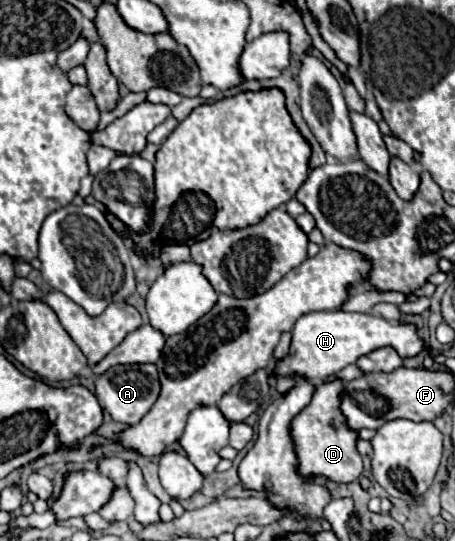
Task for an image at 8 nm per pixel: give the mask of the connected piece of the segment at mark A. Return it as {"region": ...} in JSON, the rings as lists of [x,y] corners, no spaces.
{"region":[[[118,364],[96,376],[96,398],[102,408],[116,420],[128,426],[136,426],[154,406],[160,396],[160,380],[154,364]]]}

